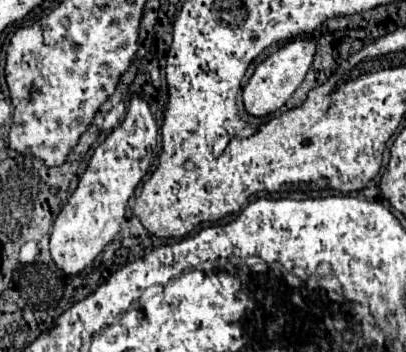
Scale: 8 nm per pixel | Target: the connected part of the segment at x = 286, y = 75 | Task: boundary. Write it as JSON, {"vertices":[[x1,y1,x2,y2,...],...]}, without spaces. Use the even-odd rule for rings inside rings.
{"vertices":[[295,38,295,40,289,40,281,46,281,50,273,52,267,60,263,60,249,84,245,86,243,90,243,102,245,102,245,110,253,116,265,116,265,114,271,114,275,110,279,110,289,98,291,94,299,88,299,84,303,82,305,74,309,72,311,64,313,64,313,58,315,58,315,52,317,52,317,46,313,40,301,40,301,38]]}

